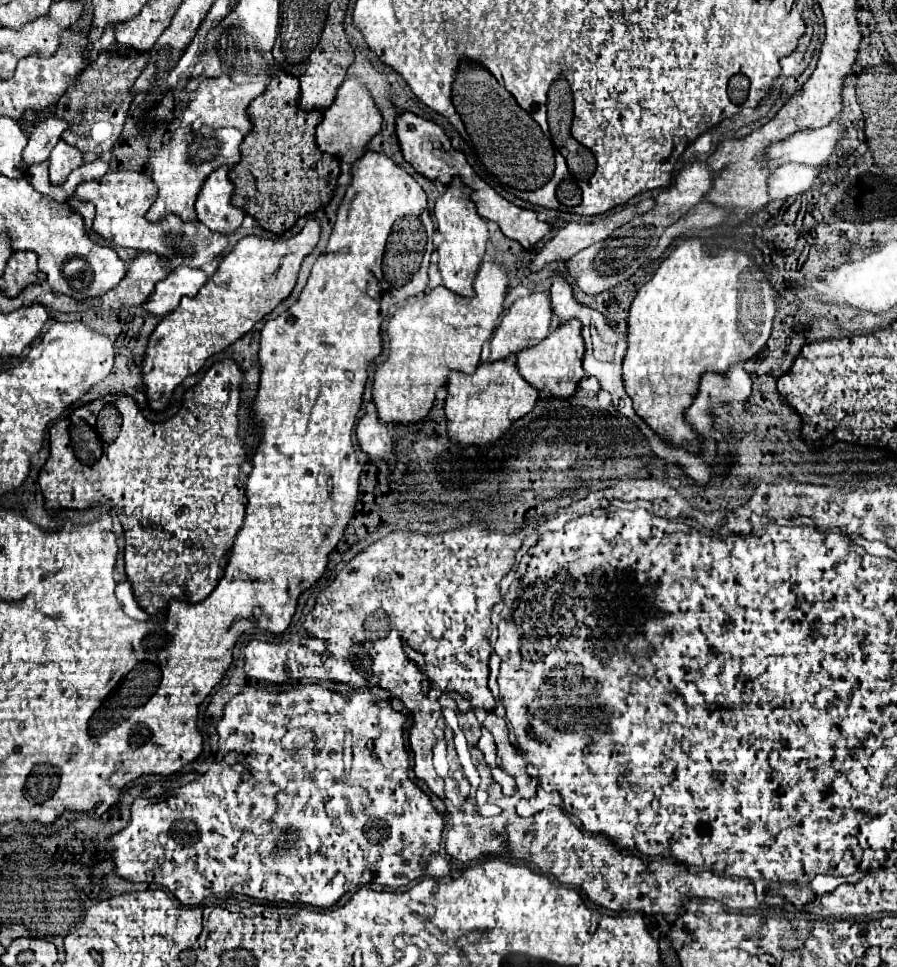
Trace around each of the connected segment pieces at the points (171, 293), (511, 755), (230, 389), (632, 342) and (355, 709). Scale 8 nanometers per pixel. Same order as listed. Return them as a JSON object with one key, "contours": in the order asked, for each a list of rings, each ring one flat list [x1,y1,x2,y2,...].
{"contours":[[[184,263,170,271,164,281,156,283,156,289,144,303,144,309,148,309,156,317,164,317,174,307,178,307,182,297,194,297,198,289,206,283,206,279,208,277,202,269,194,269]],[[504,743,504,745,498,745,498,749,496,749,496,761,498,767,502,769,502,771,506,771,508,775,512,775,512,777,516,777,516,775,520,775,522,773,522,769,524,769,524,761,522,761,522,757,518,755,518,752,513,744]],[[224,359,220,363,214,363,208,369,204,379,194,385,194,390,190,389,185,393,183,403,192,399,194,403,190,407,186,405,186,407,180,408,174,417,166,419,164,423,148,421,132,397,112,395,112,397,102,397,100,401,96,399,92,403,86,403,86,405,72,409,68,417,60,419,50,429,50,457,48,457,44,469,40,471,40,477,38,477,38,483,40,483,44,499,46,499,46,507,48,509,60,509,60,507,86,509,86,507,90,507,90,503,96,503,96,501,112,505,112,509,118,513,118,519,122,521,122,527,124,527,124,537,126,537,124,561,126,561,126,575,128,575,128,581,130,581,132,591,134,591,134,599,140,605,140,609,144,609,152,617,164,613,166,603,170,599,182,599,182,601,190,601,190,603,202,601,216,587,218,579,222,577,226,553,230,551,232,541,234,541,234,537,242,525,242,519,244,519,244,483,240,479,240,463,244,463,248,447,238,433,238,409,240,409,242,383,244,383,242,369,236,367,236,361]],[[684,237,684,239,678,239,678,243,674,245,674,249,670,251,668,257,664,257,660,261,660,265,656,267,656,271,652,273,650,281,646,281,644,285,640,285,640,289,636,291,636,297,630,305,630,317,628,317,628,351,626,351,626,357,624,357,624,367,622,367,622,379,624,379,624,385,626,385,626,393,632,397,634,401,634,409,636,413,658,433,662,435,664,439,668,439,670,443,674,445,686,445,688,451,698,451,698,445,700,441,696,439,692,427,684,421,684,411,686,407,692,403,696,391,698,391,698,381,700,381,700,375,704,371,718,371,718,373,724,373,732,363,736,361,746,361,754,355,758,355,762,351,762,347,766,345,768,337,770,337,770,331,772,331,772,321,774,321,774,315,776,315,776,291,774,287,770,285,768,277,764,271,760,271,760,267,744,253,744,251,738,251,738,249,718,249,716,253,710,253,708,247,704,245,704,241,700,237]],[[312,683,305,686,299,686,298,689,292,689,292,691,284,691,284,693,272,693,272,691,264,691,264,689,256,689,254,685,246,685,238,695,234,695,226,705,224,705,224,711,222,711,222,717,218,719,216,723,216,731,220,735,220,753,230,753,230,751,236,751,238,755,244,757,244,763,246,763,246,771,244,775,240,775,240,771,234,771,234,785,230,781,230,785,218,785,216,791,212,791,212,797,194,797,192,795,192,785,198,783,198,781,192,781,192,783,186,783,182,787,176,789,176,793,168,799,148,799,148,801,142,801,142,799,136,799,134,805,132,805,132,815,130,815,130,823,116,835,108,837,108,845,110,845,110,859,116,867,116,873,126,879,126,881,146,881,146,883,156,883,156,885,162,885,166,887,182,905,198,905,204,897,208,895,216,895,216,893,240,893,240,895,248,895,248,897,254,897,254,899,262,899,262,901,288,901,288,903,304,903,304,905,314,905,314,907,322,907,322,909,328,909,332,907,346,891,350,891,352,887,360,887,360,885,370,885,370,883,376,883,376,885,382,885,382,887,406,887,410,881,422,877,422,875,448,875,450,873,450,865,442,859,438,863,438,853,440,853,440,841,442,841,442,829,444,829,444,821,442,817,438,815,438,811,434,809,430,797,416,785,410,781,408,777,408,753,406,753,406,747,404,747,404,723,406,723,406,717,398,711,392,709,392,705,388,701,376,701,368,691,352,691,352,693,337,693,334,691,324,689,320,684]]]}

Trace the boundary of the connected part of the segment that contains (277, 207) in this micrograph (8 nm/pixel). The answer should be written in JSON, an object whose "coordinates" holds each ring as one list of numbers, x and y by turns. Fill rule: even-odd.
{"coordinates":[[278,71,272,75,266,91,248,107,252,131,242,141,242,159,230,169,234,183,232,203,254,215,256,221,276,235,290,229,298,215,314,213,320,205,328,205,340,175,340,159,324,157,316,147,316,125,322,111,300,109,300,85,294,75]]}

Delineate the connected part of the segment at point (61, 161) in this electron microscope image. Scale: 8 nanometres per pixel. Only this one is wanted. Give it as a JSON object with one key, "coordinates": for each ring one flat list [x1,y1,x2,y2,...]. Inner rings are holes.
{"coordinates":[[60,141,50,157,48,157,48,169,50,169,50,181,54,185,62,185,66,181,66,177,70,175,70,171,74,171,76,167,80,167,82,161,82,153,76,151,76,147,66,145,64,141]]}

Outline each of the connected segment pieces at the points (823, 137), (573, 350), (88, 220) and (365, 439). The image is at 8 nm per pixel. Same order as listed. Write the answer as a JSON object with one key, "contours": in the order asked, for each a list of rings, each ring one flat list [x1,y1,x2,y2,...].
{"contours":[[[834,119,826,127,798,131,790,135,778,145,766,149,768,168,772,173,780,167,780,163,796,161,796,163,820,163,824,165,828,157,834,153,838,141,842,139,842,121]],[[570,319,568,323,562,323,558,329,554,329,544,341,540,341,536,347,528,347,518,353,518,371,520,375,532,383,538,391,544,391,548,395,556,397,570,397,576,393,580,379,584,377,582,369,582,357,584,357,584,339,582,339,582,327,578,319]],[[74,195,72,197,68,197,68,201,66,201,74,211,78,211,82,217,84,217,84,223,86,223,86,231,90,231,90,227,92,227,92,219,94,219,94,207,92,207,92,203,80,203]],[[370,407,370,411,358,421,356,435,360,441,360,447,364,453,368,453,370,459,384,457,386,453,392,451,392,437,390,437,390,427,388,423,382,423,378,419,376,409]]]}

